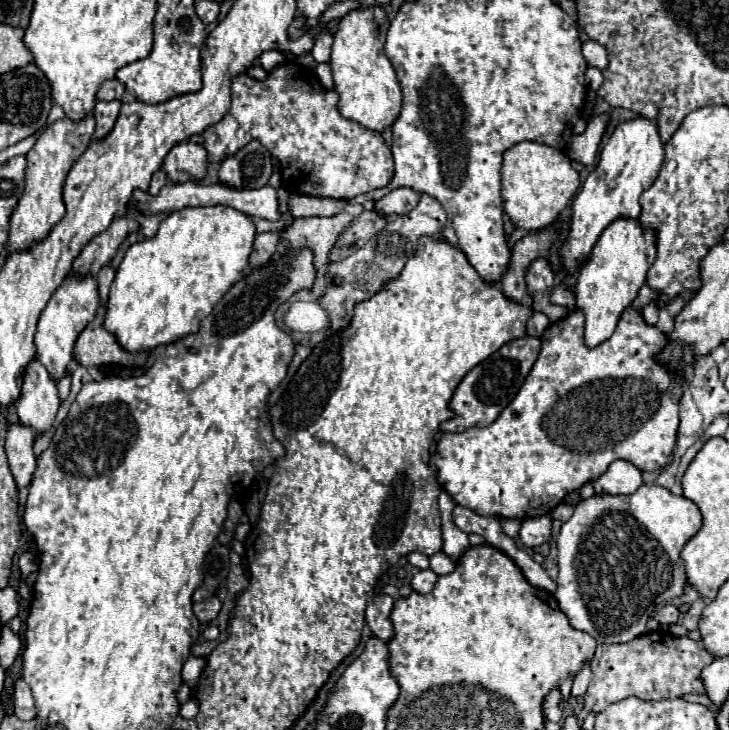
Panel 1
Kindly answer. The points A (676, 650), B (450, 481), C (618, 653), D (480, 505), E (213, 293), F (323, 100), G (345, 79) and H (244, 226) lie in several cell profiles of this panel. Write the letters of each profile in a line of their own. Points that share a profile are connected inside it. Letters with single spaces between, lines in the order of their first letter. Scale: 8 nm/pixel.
A C
B D
E H
F
G

